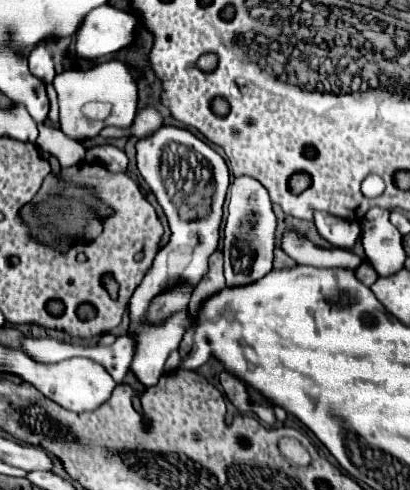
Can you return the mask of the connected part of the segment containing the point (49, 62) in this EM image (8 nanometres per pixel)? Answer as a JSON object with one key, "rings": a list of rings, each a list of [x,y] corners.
{"rings":[[[39,43],[33,51],[31,51],[31,61],[29,61],[29,69],[35,77],[39,77],[41,81],[45,81],[47,85],[51,85],[53,77],[56,76],[55,65],[53,65],[53,55],[51,49],[45,43]]]}

